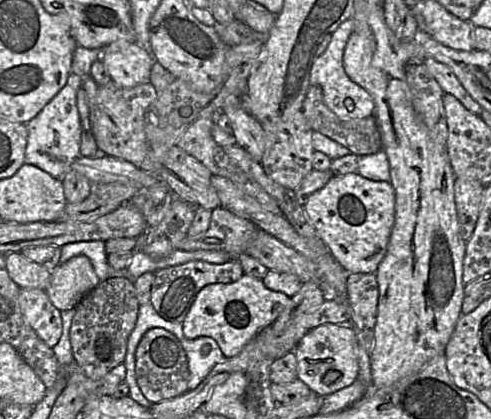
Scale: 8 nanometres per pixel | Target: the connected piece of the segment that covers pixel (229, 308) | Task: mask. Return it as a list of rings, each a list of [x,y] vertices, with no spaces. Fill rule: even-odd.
[[[243,274],[232,283],[214,283],[203,287],[197,294],[189,312],[182,321],[187,339],[206,336],[213,338],[223,355],[231,358],[262,329],[269,326],[288,305],[290,297],[268,289],[262,279]]]

